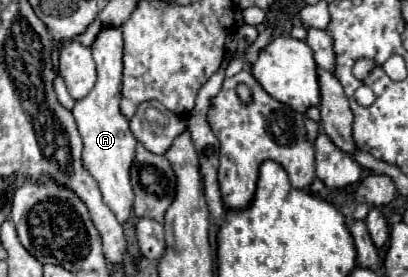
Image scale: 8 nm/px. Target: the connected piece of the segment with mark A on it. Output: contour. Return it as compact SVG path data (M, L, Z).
M102 26L102 30L98 32L90 48L92 48L92 56L96 62L98 80L94 88L90 90L90 94L76 102L76 106L72 108L72 114L76 118L78 132L84 140L82 160L88 172L98 182L104 202L112 208L112 212L116 214L120 222L126 222L132 212L132 200L134 200L128 170L134 160L136 138L132 136L128 128L128 120L120 112L120 100L122 100L120 90L122 90L122 68L124 68L122 64L122 28Z

